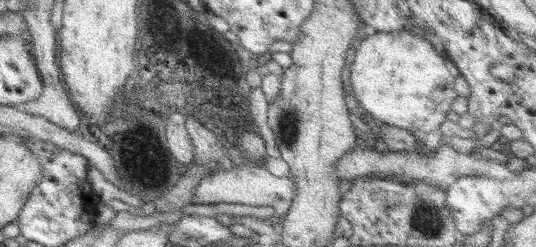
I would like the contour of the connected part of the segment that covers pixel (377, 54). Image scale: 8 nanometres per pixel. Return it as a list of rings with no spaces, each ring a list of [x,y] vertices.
[[[416,30],[368,31],[356,43],[348,76],[359,108],[374,121],[411,133],[422,143],[424,154],[442,144],[440,123],[446,119],[450,103],[457,95],[452,88],[454,77],[447,70],[444,56],[434,50],[424,33]]]

